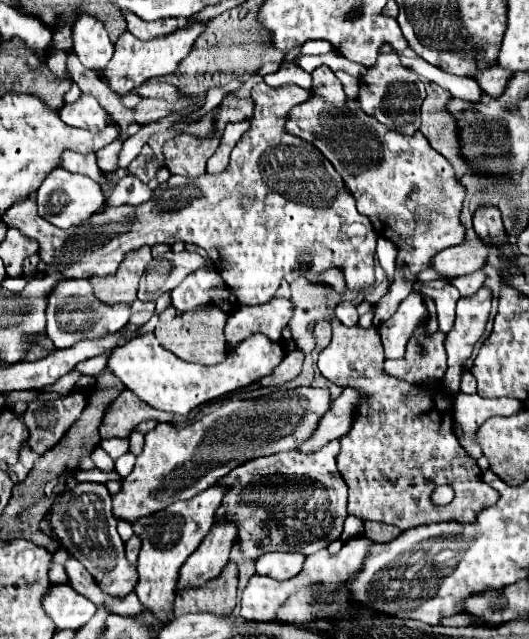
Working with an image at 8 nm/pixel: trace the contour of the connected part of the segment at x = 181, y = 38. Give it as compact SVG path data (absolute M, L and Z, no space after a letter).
M191 23L187 29L177 29L175 33L169 33L165 37L157 37L151 41L135 39L129 31L123 31L115 43L115 53L107 67L103 69L103 77L109 83L109 89L119 95L127 95L133 91L133 87L145 83L151 77L163 77L175 73L179 61L189 53L193 41L203 33L205 23Z

